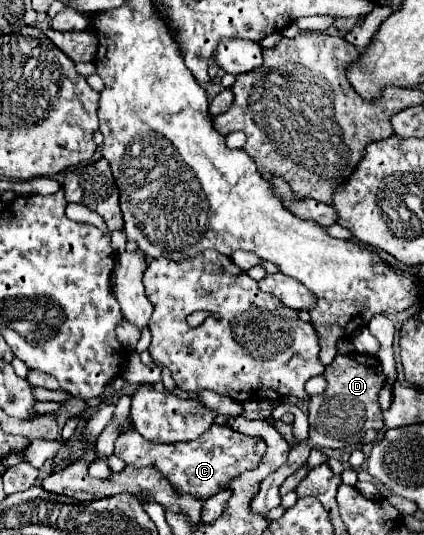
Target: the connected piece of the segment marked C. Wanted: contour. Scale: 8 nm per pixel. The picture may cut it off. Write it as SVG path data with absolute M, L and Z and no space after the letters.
M212 426L204 436L192 442L180 442L180 444L152 444L144 436L140 436L136 430L126 430L118 436L114 454L124 460L126 464L134 466L154 466L160 470L170 484L180 494L192 494L200 500L206 500L214 496L216 492L224 490L224 486L238 476L240 472L252 470L260 464L260 456L264 454L264 442L244 436L240 432L232 432L228 426Z

